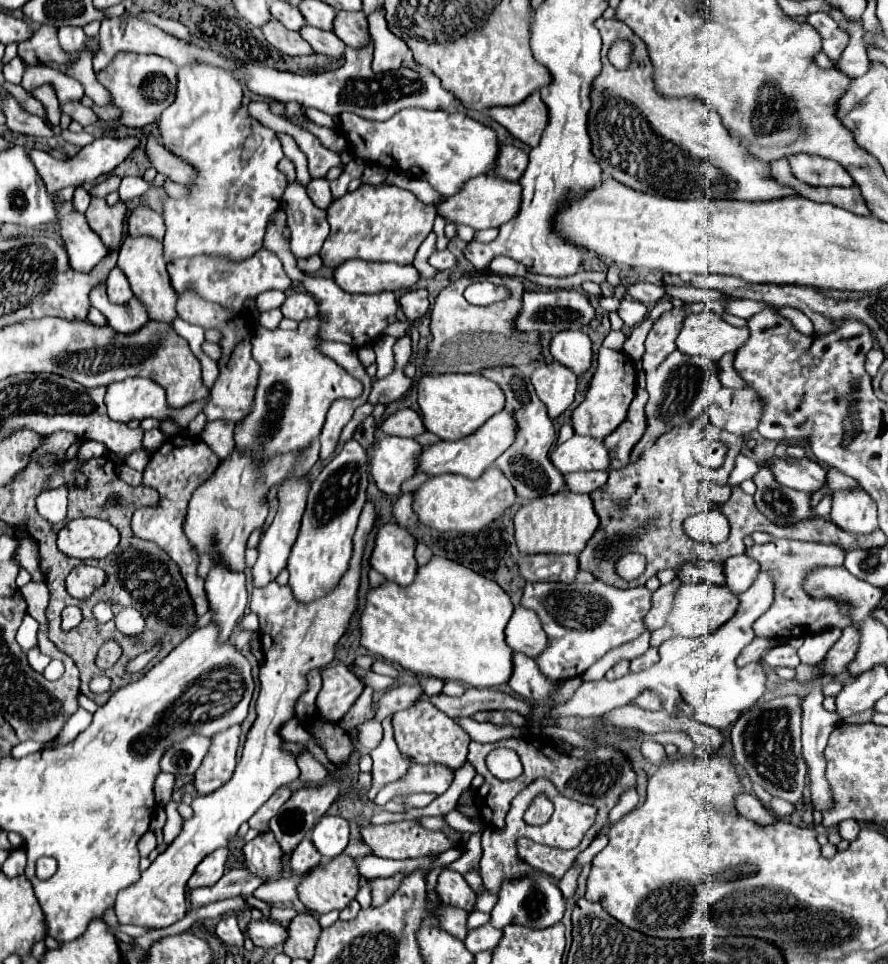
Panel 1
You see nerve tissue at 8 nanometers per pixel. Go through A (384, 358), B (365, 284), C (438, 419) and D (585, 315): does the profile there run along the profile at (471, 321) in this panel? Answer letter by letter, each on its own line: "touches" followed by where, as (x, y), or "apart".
A: apart
B: apart
C: touches (452, 372)
D: touches (515, 317)

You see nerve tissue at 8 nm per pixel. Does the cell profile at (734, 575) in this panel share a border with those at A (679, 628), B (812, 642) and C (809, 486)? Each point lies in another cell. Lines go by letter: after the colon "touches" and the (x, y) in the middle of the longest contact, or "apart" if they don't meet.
A: touches (731, 590)
B: apart
C: apart

